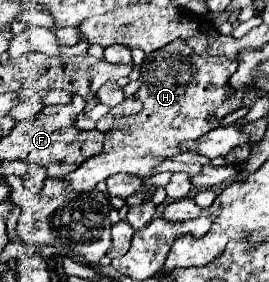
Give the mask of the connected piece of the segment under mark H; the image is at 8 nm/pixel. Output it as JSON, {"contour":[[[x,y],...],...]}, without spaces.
{"contour":[[[181,39],[161,47],[161,51],[145,55],[145,61],[139,65],[141,87],[133,95],[133,99],[143,103],[143,111],[119,121],[115,129],[105,133],[103,151],[89,157],[77,171],[67,175],[69,189],[95,189],[99,181],[105,181],[115,173],[147,177],[159,163],[187,151],[181,147],[181,141],[199,139],[213,127],[219,127],[225,115],[241,107],[243,93],[229,85],[235,71],[237,61],[229,57],[201,57]]]}

